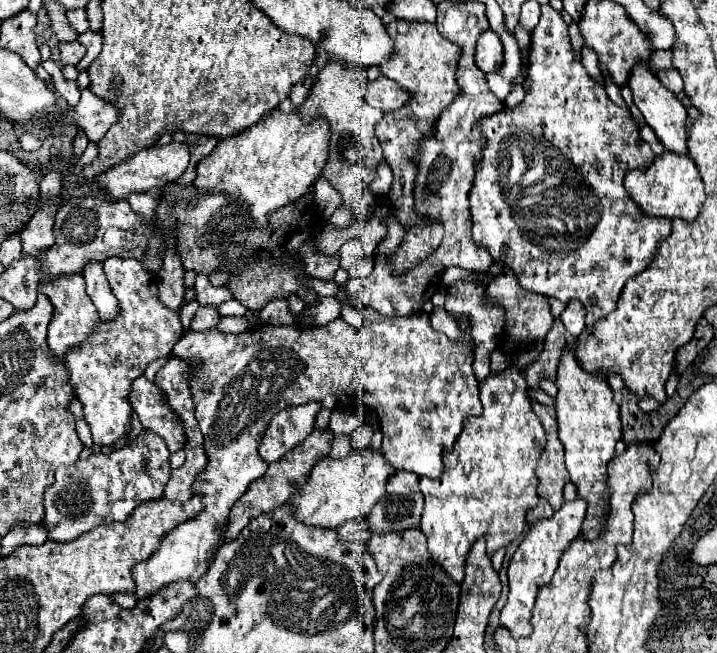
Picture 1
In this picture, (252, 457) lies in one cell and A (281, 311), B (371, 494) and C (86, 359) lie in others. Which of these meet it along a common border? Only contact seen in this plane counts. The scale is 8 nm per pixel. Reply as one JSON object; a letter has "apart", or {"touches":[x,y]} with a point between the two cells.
{"A":{"touches":[277,325]},"B":{"touches":[386,461]},"C":{"touches":[174,344]}}

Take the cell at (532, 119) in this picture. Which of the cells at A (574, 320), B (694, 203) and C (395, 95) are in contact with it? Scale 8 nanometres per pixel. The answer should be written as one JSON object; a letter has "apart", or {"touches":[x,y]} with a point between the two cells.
{"A":{"touches":[583,306]},"B":{"touches":[635,201]},"C":"apart"}

